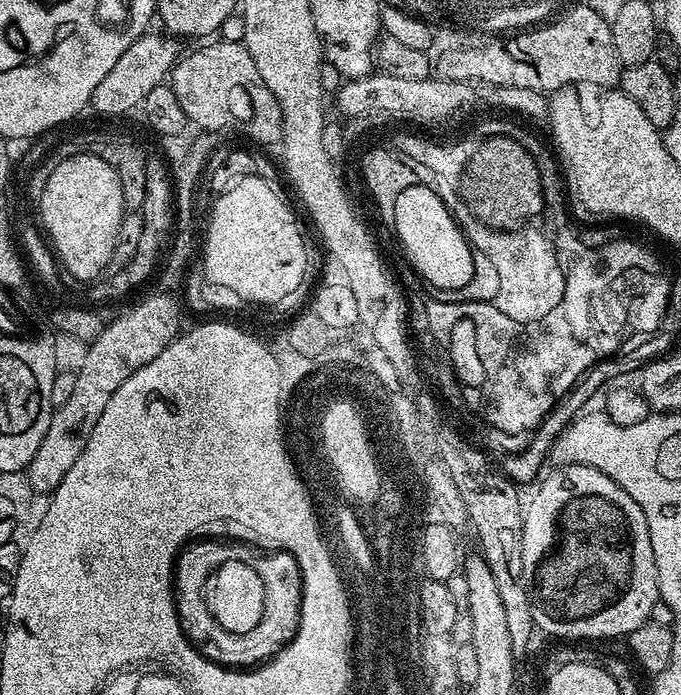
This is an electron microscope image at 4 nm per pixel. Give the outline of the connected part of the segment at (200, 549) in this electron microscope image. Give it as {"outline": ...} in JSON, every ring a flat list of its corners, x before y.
{"outline":[[196,538,185,544,174,565,174,599,176,602,176,617,180,620,180,628,184,631,184,637,188,639,189,644,196,651,201,652,207,660,214,660,225,666,228,666,231,660,236,660,236,657,239,657,240,660,248,660,248,640,252,640,252,636,244,636,242,633,238,633,240,648,236,648,236,640,228,640,228,636,212,636,212,621,214,621,214,618,208,608,205,596,207,580,211,578,212,573,223,566,227,560,233,559,234,552,231,548,233,545,231,543,228,543,229,545,219,544,216,540,200,539,204,538]]}

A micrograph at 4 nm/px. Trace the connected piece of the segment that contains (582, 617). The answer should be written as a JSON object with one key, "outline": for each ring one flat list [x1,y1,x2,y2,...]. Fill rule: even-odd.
{"outline":[[574,463,557,467,557,469,557,472,550,473,549,471,539,481,540,489,533,494,532,501,527,501,524,510,522,570,524,571,524,582,528,586,530,614,534,618,537,629,541,633,549,632,552,636,573,636,576,640,608,640,611,636,626,638,634,630,638,630,638,626,650,620,653,605,656,600,660,599,658,574,654,566,654,550,650,546,650,530,646,526,648,516,642,514,642,506,638,506,638,502,634,502,634,498,630,498,630,494,626,494,626,490,622,490,622,486,618,486,618,482,614,482,602,470,590,464]]}

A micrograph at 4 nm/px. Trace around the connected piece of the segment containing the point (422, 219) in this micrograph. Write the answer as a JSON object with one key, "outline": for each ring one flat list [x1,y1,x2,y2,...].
{"outline":[[417,182,410,186,410,190,402,190,394,206,394,218,396,236,425,285,433,284,442,290,457,291,470,282,475,268,473,249,464,241,459,226,452,221,454,216,449,205,440,201,439,194,433,188]]}

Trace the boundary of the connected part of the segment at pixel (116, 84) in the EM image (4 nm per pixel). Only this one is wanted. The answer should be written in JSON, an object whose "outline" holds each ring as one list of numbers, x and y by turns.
{"outline":[[168,34,152,35,139,36,122,53,122,58,118,58,110,74,106,74,102,82,98,82,92,95,91,111,96,111,100,116,124,116,127,112,134,111,135,108,137,111,143,105,146,94,154,90,154,86,165,83,166,77,176,67,176,62,182,55,181,41]]}

